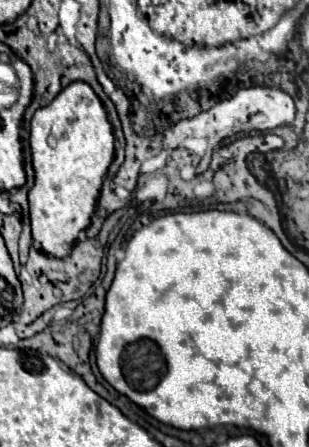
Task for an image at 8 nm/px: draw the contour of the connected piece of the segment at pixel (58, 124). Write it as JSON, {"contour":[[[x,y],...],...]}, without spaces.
{"contour":[[[72,82],[48,106],[36,110],[30,130],[36,182],[28,194],[32,236],[54,258],[70,254],[78,234],[90,226],[102,180],[114,160],[114,134],[108,114],[84,82]]]}

